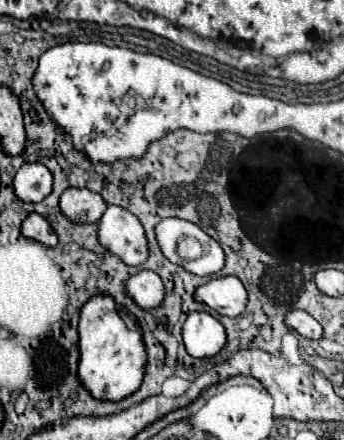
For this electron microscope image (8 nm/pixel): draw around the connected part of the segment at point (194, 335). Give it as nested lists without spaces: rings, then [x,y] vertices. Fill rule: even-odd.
[[[191,312],[183,326],[183,342],[193,358],[211,358],[225,346],[225,328],[207,312]]]

